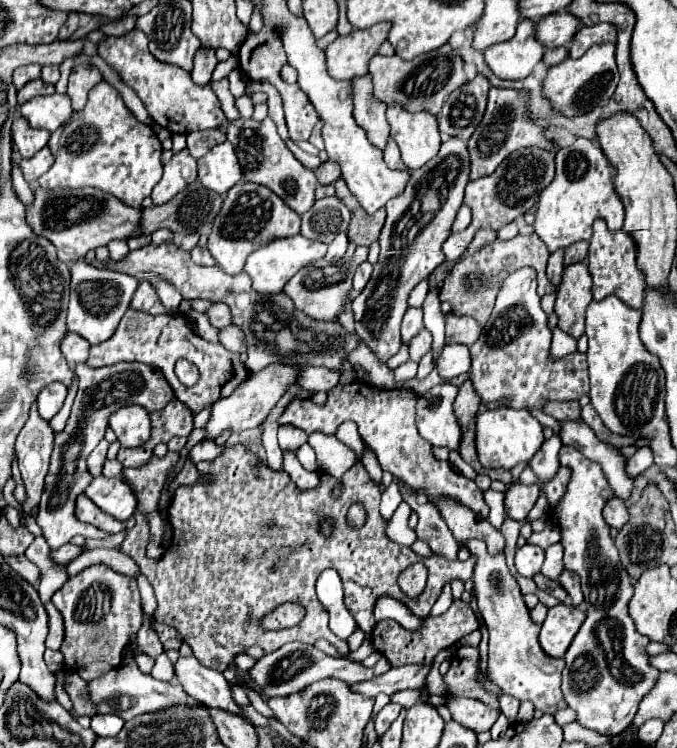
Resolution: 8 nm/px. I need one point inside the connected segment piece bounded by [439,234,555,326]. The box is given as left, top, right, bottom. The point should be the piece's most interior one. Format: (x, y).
(471, 286)

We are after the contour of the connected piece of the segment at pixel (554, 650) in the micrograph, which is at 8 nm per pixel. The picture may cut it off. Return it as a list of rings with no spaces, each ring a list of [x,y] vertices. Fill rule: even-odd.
[[[557,604],[549,608],[545,622],[541,624],[539,644],[543,652],[551,658],[563,658],[573,636],[585,620],[585,612],[575,606]]]

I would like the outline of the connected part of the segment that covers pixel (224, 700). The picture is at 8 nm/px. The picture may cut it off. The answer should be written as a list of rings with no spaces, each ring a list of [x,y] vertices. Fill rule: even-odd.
[[[179,656],[173,668],[177,682],[191,698],[205,704],[207,708],[219,708],[243,718],[243,710],[233,700],[229,682],[223,678],[221,672],[205,668],[195,656]]]

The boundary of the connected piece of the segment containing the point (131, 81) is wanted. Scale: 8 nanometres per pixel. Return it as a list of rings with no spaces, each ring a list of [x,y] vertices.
[[[131,30],[131,34],[115,38],[107,36],[105,42],[99,44],[99,56],[115,68],[123,82],[129,84],[137,96],[143,100],[147,112],[151,118],[163,126],[165,130],[173,134],[189,134],[193,130],[205,130],[205,128],[223,128],[227,118],[219,108],[219,100],[213,94],[211,86],[197,86],[193,84],[191,76],[185,74],[185,70],[177,70],[177,66],[169,66],[163,62],[157,62],[147,48],[149,40],[141,30]]]

